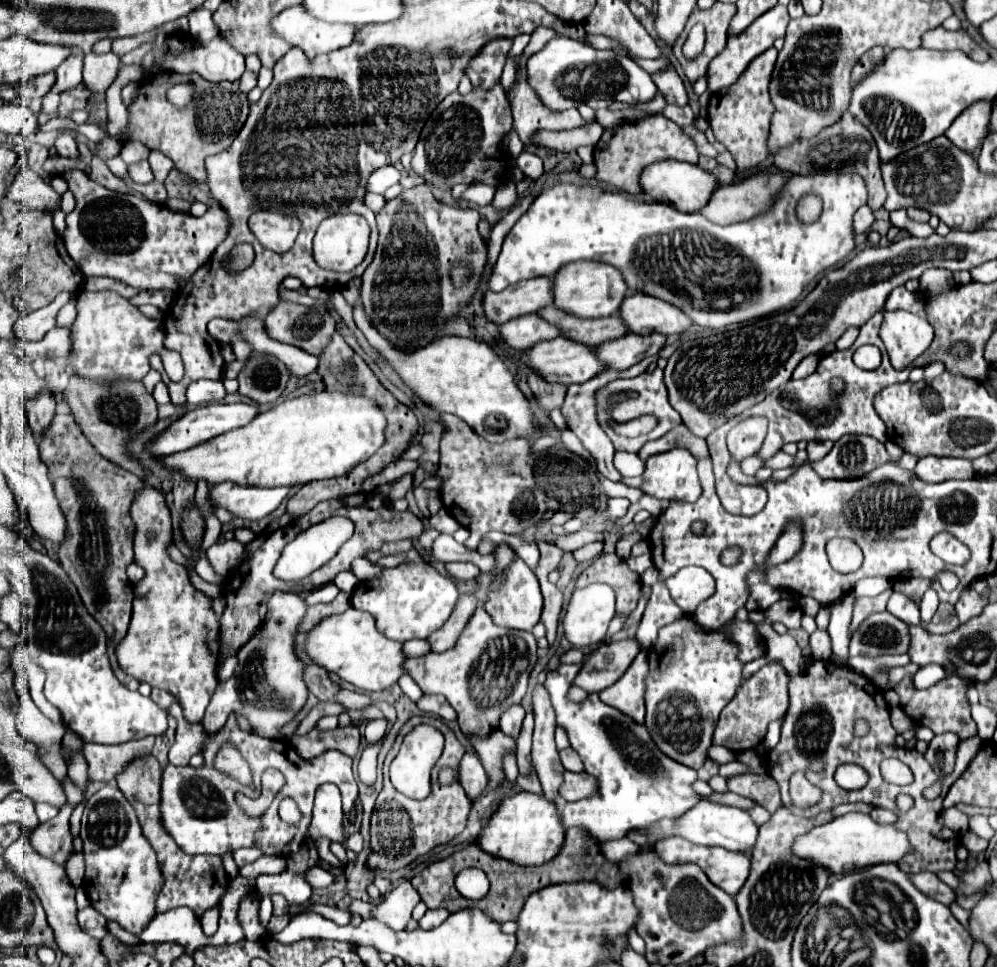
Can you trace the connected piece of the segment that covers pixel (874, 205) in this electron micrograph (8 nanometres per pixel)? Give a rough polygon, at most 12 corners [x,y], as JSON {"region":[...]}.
{"region":[[848,112],[812,140],[774,154],[782,172],[866,182],[868,206],[886,200],[876,142]]}

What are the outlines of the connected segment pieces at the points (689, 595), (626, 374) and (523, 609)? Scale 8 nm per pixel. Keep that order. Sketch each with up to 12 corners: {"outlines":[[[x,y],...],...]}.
{"outlines":[[[682,568],[666,580],[674,602],[688,614],[716,592],[702,568]],[[650,358],[628,370],[602,372],[570,384],[562,414],[596,458],[618,482],[614,446],[596,418],[596,392],[618,378],[642,374]],[[516,558],[484,608],[502,628],[532,630],[542,612],[534,572]]]}

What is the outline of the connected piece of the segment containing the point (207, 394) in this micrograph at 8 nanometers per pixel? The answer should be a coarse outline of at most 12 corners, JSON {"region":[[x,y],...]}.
{"region":[[196,380],[188,386],[188,404],[222,402],[222,380]]}

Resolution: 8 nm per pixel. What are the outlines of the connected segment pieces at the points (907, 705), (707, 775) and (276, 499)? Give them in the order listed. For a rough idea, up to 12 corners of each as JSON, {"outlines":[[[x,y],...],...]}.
{"outlines":[[[948,676],[926,690],[896,686],[900,708],[934,734],[978,734],[972,678]],[[706,760],[698,770],[698,778],[704,782],[718,774],[718,764]],[[222,482],[210,490],[214,508],[262,520],[290,488]]]}

